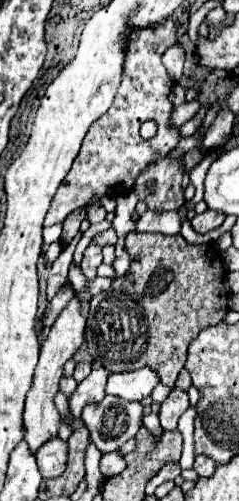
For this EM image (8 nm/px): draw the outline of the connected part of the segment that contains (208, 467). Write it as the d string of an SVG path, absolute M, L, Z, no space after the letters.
M197 455L193 469L199 473L199 477L211 477L215 471L215 461L205 455Z

